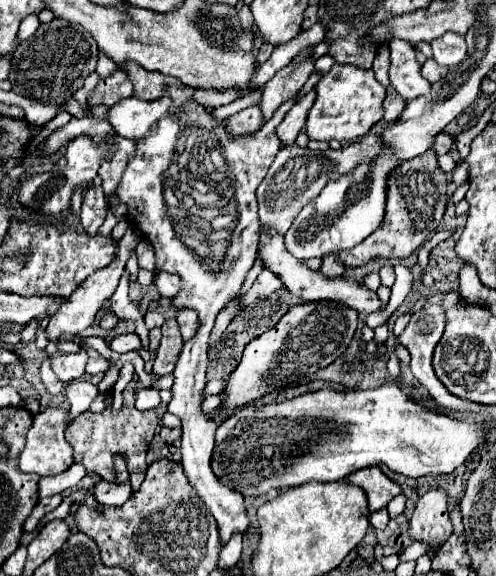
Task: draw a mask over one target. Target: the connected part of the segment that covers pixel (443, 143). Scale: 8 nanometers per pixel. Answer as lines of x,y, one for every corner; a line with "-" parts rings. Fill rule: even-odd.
438,133
438,135
434,137
434,143
432,143
430,149
432,149
438,157
440,157
440,155
446,155
446,153
452,149
452,137
446,135
446,133

